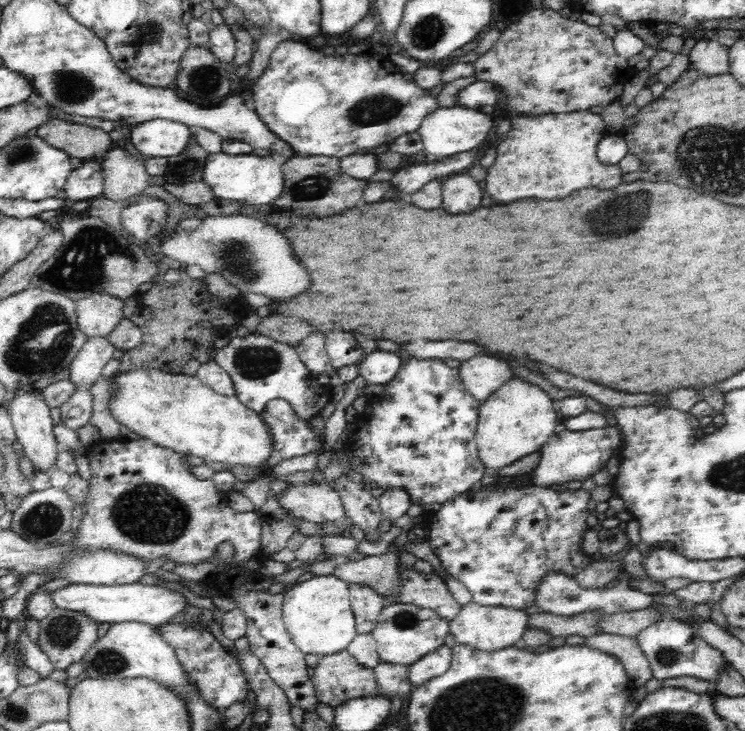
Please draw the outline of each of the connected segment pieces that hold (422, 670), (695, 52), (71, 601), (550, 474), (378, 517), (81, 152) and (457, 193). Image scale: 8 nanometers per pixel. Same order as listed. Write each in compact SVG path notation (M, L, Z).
M442 644L440 648L430 652L420 661L408 666L408 679L412 688L444 674L451 666L451 648Z
M698 39L690 54L690 67L704 75L717 76L729 74L729 48L721 46L715 39Z
M140 582L122 586L72 584L53 592L52 601L55 608L84 613L97 623L143 622L153 627L167 623L189 606L180 592L160 586L144 586Z
M604 426L598 430L571 431L565 429L554 433L541 447L537 465L530 470L530 484L550 489L556 484L570 480L586 480L606 466L614 450L622 447L622 435L618 426Z
M341 475L333 487L341 496L345 516L366 533L364 540L377 540L381 536L378 526L383 519L378 499L361 486L357 477Z
M55 119L33 131L47 143L65 150L75 161L94 160L115 146L114 141L102 128Z
M468 172L450 175L442 179L442 208L450 214L468 214L480 208L482 188Z

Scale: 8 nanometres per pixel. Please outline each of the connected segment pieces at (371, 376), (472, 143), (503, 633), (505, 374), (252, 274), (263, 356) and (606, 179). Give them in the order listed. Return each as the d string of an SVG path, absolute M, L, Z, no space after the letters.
M374 349L365 354L358 363L358 374L366 380L368 385L388 385L390 380L401 369L402 358L398 353L384 352Z
M455 105L452 108L438 108L430 112L417 128L423 140L423 152L430 152L432 156L444 158L472 148L479 147L488 135L488 130L493 126L492 118L479 110L463 108Z
M471 601L458 612L449 622L449 632L454 636L458 645L469 646L474 650L483 652L494 652L514 646L526 629L530 628L527 624L527 614L523 609L506 609L500 606L483 606Z
M474 356L461 361L458 368L464 388L481 403L513 376L512 367L492 356Z
M244 214L208 215L195 230L183 230L178 226L173 234L162 239L158 248L161 254L178 261L180 265L198 264L205 273L220 274L226 282L238 286L240 291L262 294L262 296L270 298L272 302L288 302L294 296L306 294L312 286L312 278L306 272L304 264L294 256L288 238L282 236L274 226L270 226L258 218L248 218Z
M251 333L244 337L232 337L226 346L217 350L215 361L226 371L234 383L235 394L240 402L250 407L258 414L263 414L268 402L274 399L286 400L291 404L293 412L301 420L309 420L319 416L320 411L331 402L332 389L329 385L318 382L319 374L310 372L304 362L300 360L296 347L290 343L283 343L266 335Z
M589 110L550 114L534 119L514 116L512 130L506 134L506 138L498 142L497 157L487 168L484 190L496 200L496 204L510 204L516 200L526 200L526 198L558 200L588 186L618 186L622 182L622 169L618 165L600 162L596 154L598 142L601 142L608 133L601 114L593 114Z

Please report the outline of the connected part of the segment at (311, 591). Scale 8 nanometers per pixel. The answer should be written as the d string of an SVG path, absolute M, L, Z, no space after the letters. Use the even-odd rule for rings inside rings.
M314 576L297 585L289 585L283 592L283 621L286 630L294 644L306 654L317 654L319 657L326 657L336 654L347 648L352 639L358 634L356 628L355 614L350 601L350 587L347 582L336 576Z

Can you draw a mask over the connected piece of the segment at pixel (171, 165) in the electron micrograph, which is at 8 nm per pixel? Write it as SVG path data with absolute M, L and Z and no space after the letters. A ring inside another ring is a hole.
M193 129L186 148L176 156L167 157L168 168L163 174L167 184L184 185L203 181L203 166L208 153L195 141Z

